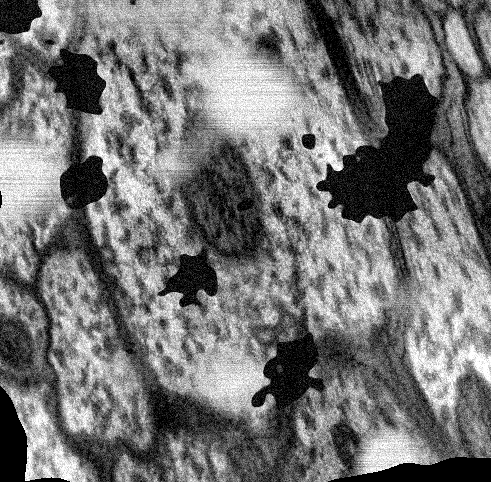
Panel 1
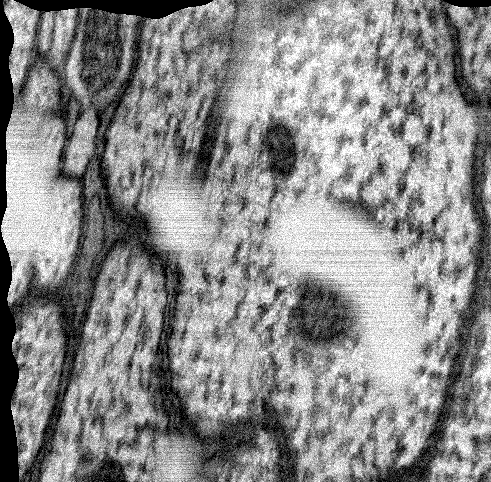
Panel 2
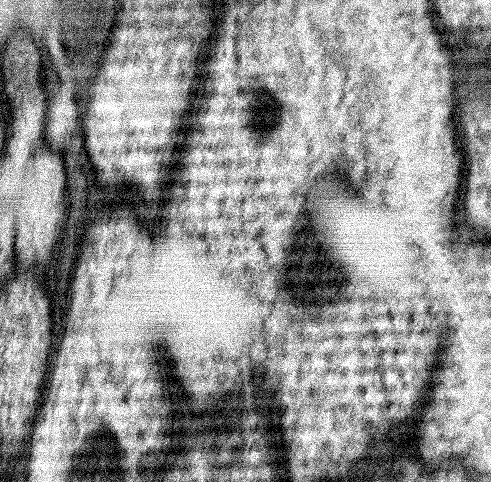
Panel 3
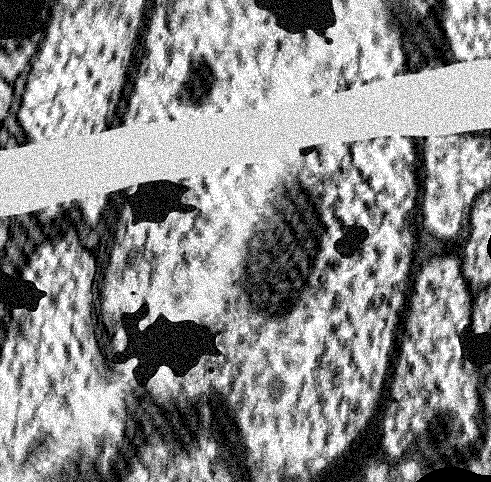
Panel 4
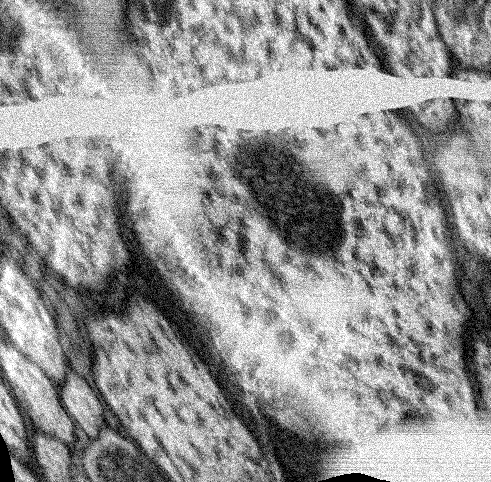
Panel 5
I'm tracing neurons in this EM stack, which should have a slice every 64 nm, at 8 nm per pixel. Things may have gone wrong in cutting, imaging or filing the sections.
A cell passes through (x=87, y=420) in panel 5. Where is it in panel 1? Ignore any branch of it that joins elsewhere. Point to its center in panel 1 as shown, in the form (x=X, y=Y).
(x=464, y=50)

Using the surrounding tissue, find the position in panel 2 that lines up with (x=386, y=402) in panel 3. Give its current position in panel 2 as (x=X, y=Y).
(x=397, y=451)

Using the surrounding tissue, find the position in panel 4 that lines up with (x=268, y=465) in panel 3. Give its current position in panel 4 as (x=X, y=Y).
(x=224, y=458)

